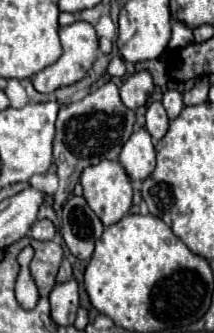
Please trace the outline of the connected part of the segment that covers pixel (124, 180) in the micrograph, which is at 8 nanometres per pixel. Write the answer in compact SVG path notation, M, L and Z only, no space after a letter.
M117 160L89 166L81 174L83 198L105 226L119 222L131 208L133 186L125 168Z

